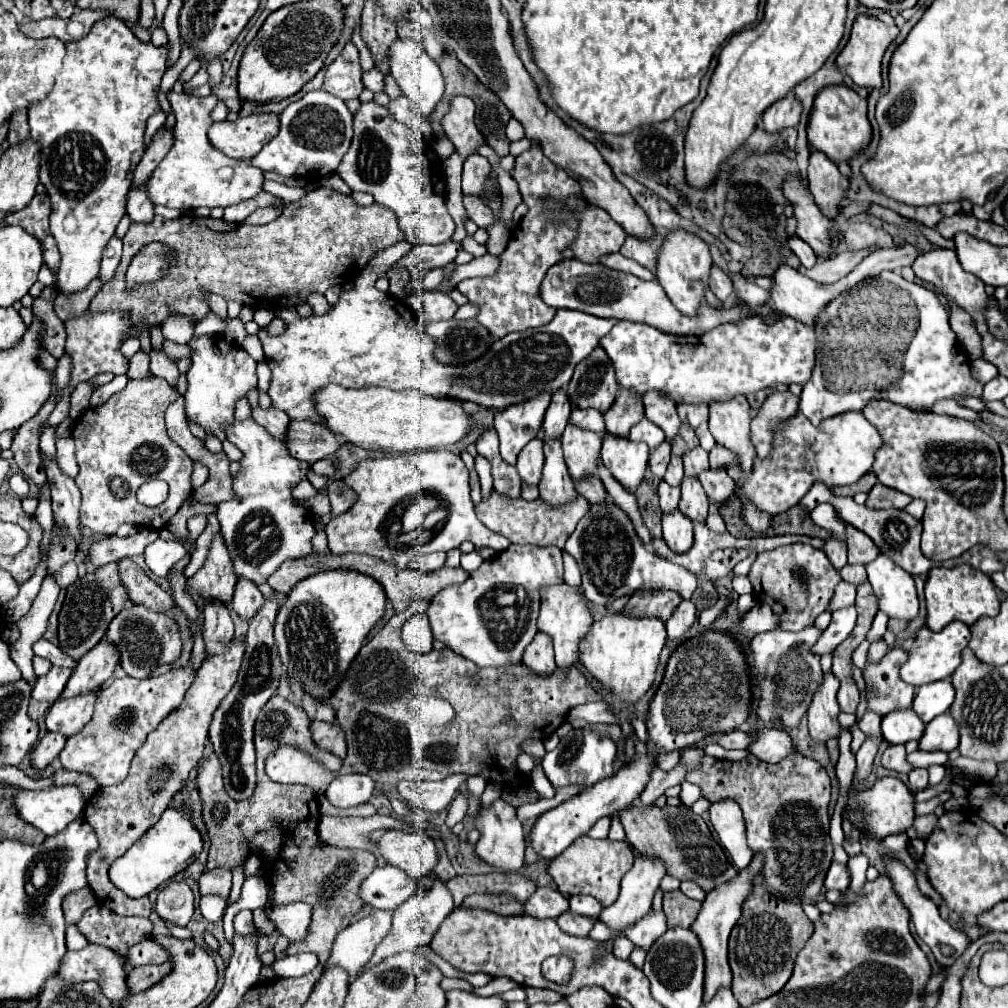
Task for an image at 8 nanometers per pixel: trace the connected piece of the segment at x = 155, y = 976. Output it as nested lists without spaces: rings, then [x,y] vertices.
[[[164,962],[164,964],[152,964],[152,966],[132,968],[128,972],[128,978],[126,978],[128,992],[130,994],[138,994],[138,992],[148,990],[150,986],[154,986],[158,980],[162,980],[172,970],[170,966],[172,966],[170,962]]]

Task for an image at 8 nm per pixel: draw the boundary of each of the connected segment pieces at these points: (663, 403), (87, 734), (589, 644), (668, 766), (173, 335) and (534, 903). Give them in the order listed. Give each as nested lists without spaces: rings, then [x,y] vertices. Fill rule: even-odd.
[[[644,396],[646,418],[664,430],[666,440],[672,444],[680,432],[680,420],[676,414],[676,404],[668,404],[668,400],[660,400],[660,396]]]
[[[190,660],[184,668],[170,670],[162,676],[146,680],[124,676],[102,688],[98,692],[92,720],[78,734],[66,740],[66,746],[58,756],[62,768],[92,776],[100,788],[120,784],[128,776],[130,762],[140,744],[144,744],[146,736],[156,730],[156,726],[182,704],[184,694],[192,686],[196,674],[198,668],[194,668],[194,662]]]
[[[604,614],[600,622],[592,624],[584,644],[580,644],[580,662],[616,700],[636,704],[654,684],[664,642],[666,628],[662,620],[632,620],[624,614]]]
[[[678,751],[661,753],[657,756],[657,766],[664,771],[670,771],[678,764],[680,756]]]
[[[186,316],[168,318],[166,324],[162,326],[164,340],[176,342],[176,344],[188,344],[190,338],[192,338],[192,330],[194,330],[194,322]]]
[[[540,886],[526,900],[526,912],[534,918],[558,918],[564,910],[569,910],[568,900],[550,886]]]

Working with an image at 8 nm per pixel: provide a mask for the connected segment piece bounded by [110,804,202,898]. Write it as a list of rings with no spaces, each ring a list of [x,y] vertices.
[[[186,804],[170,806],[162,812],[160,820],[150,826],[144,836],[134,842],[124,856],[112,862],[110,866],[110,880],[112,884],[122,890],[130,898],[148,896],[152,890],[156,890],[160,884],[174,878],[178,872],[186,870],[190,860],[196,858],[202,850],[202,836],[192,820],[192,810]]]

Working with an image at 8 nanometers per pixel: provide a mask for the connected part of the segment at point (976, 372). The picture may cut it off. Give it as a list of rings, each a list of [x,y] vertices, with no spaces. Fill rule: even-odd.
[[[980,358],[972,362],[970,372],[972,372],[972,378],[974,378],[974,380],[978,380],[980,384],[986,384],[988,380],[992,380],[992,378],[998,374],[994,364],[988,364],[986,360],[980,360]]]

